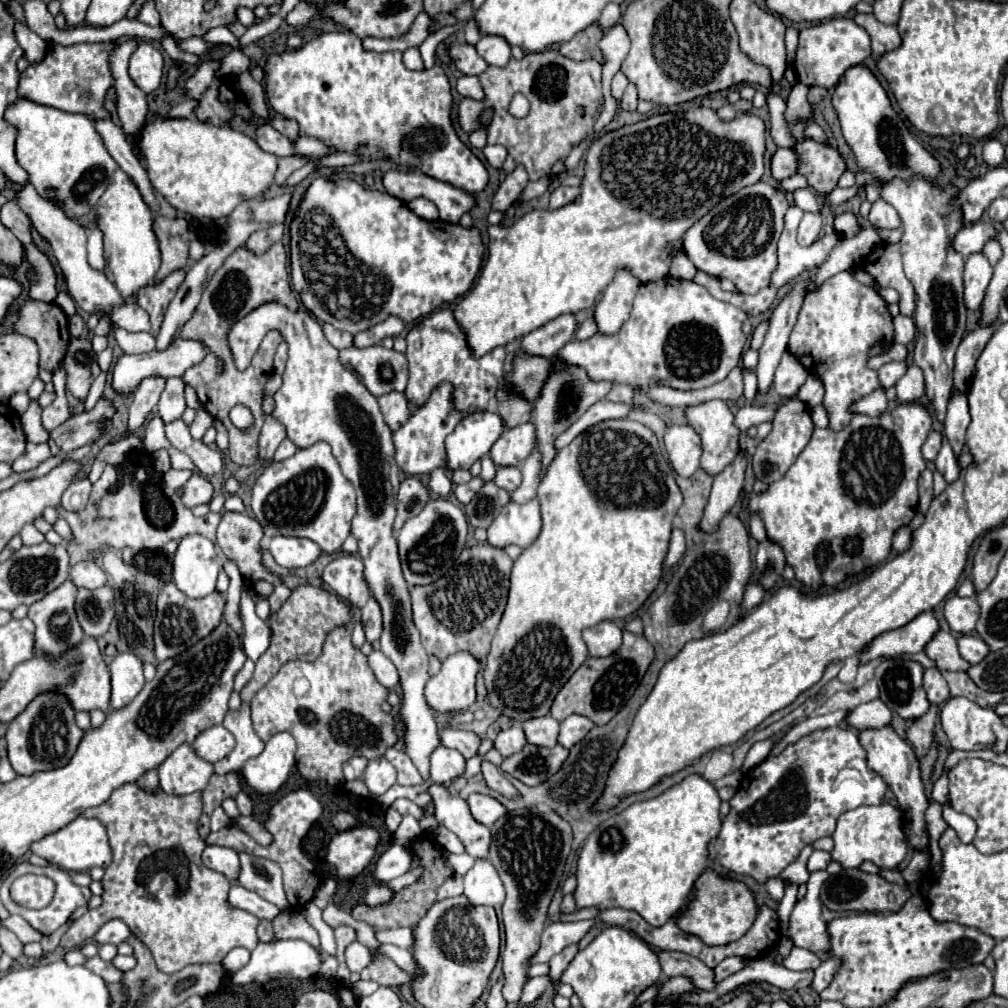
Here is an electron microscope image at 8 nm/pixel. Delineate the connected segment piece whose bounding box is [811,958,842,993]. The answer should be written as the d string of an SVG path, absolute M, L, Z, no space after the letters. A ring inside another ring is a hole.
M828 958L826 962L822 962L816 970L814 970L814 978L811 987L817 992L822 992L830 985L836 974L836 970L840 968L842 960L840 958Z

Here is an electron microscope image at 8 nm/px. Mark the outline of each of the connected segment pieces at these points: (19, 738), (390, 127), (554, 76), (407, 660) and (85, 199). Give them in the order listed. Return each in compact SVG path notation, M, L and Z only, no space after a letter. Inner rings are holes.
M40 694L28 708L8 724L8 760L16 774L30 776L38 770L54 770L66 766L74 756L84 730L74 722L74 708L60 694Z
M326 32L298 50L270 56L264 72L270 106L284 118L296 120L300 124L302 136L316 136L320 140L328 140L328 144L344 144L340 152L352 152L352 144L360 144L360 140L364 140L368 148L360 148L358 154L364 154L368 158L388 156L392 162L420 168L424 174L448 182L468 194L478 194L486 188L486 166L470 152L468 146L460 142L452 128L450 84L440 66L412 72L402 64L402 52L366 52L358 36L352 32Z
M554 50L526 54L522 60L512 58L504 68L488 66L488 70L480 74L484 100L458 102L460 126L464 132L472 134L482 126L482 112L492 110L494 116L486 126L486 134L488 144L502 144L508 150L504 172L510 174L516 164L524 164L530 180L540 180L550 174L556 160L564 160L570 150L592 132L592 126L604 106L600 70L602 68L596 60L576 62ZM516 92L530 100L530 114L526 118L514 118L508 114L510 100Z
M264 304L250 312L244 320L238 320L232 330L230 330L230 348L234 358L252 358L252 348L258 348L264 334L268 330L278 330L282 332L284 340L288 342L288 362L284 370L284 382L280 390L274 394L276 408L274 416L286 426L288 438L298 446L298 448L308 448L320 440L328 442L332 446L332 452L344 472L344 476L354 484L356 488L356 516L352 518L352 534L358 540L358 554L364 562L364 580L376 598L376 602L382 608L382 622L384 630L380 636L380 650L394 662L398 674L400 674L400 692L402 692L402 706L400 706L400 718L404 724L404 752L412 758L416 764L420 776L426 780L430 772L430 754L440 746L440 736L436 728L436 720L424 700L424 686L428 682L428 654L420 642L420 634L412 622L412 608L410 608L410 586L402 576L400 568L400 558L398 558L398 542L392 530L394 516L396 516L396 488L398 488L398 466L394 460L394 442L392 442L392 430L382 418L382 412L378 408L378 400L364 388L364 384L356 378L354 372L346 370L340 360L338 360L338 350L328 344L320 322L304 312L288 312L288 308L280 304Z
M22 96L8 104L4 118L18 130L16 160L28 172L32 186L40 192L44 184L52 184L60 192L60 200L64 200L62 210L86 228L94 228L94 218L98 216L98 226L104 232L104 274L124 298L136 296L160 268L160 250L152 232L152 210L108 154L94 124L82 114L62 112Z

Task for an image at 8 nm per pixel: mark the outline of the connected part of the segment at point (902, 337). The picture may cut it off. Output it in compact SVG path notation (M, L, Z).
M896 316L894 318L894 342L900 344L910 344L916 336L916 328L914 328L914 320L912 318L904 318L904 316Z

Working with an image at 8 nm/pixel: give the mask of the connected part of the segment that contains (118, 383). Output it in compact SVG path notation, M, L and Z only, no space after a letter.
M176 338L166 350L152 350L148 354L124 354L118 358L118 362L112 368L112 388L118 394L132 394L144 378L152 378L152 376L160 376L164 380L180 378L192 364L198 364L204 358L204 352L208 352L208 348L204 348L204 344L200 342Z

